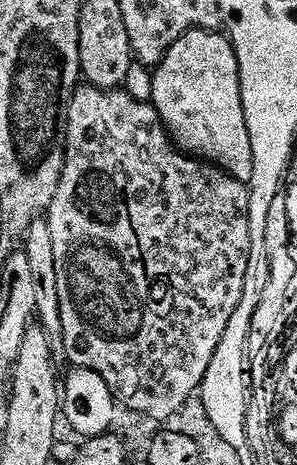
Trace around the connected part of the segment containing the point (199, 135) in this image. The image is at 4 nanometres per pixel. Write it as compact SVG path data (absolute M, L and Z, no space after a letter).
M191 29L169 47L160 64L152 73L153 97L160 122L172 138L172 144L181 153L195 157L207 164L215 165L229 173L234 179L248 183L254 175L254 151L250 151L250 131L246 131L246 119L242 111L240 94L240 72L238 59L232 46L223 32L210 29Z

